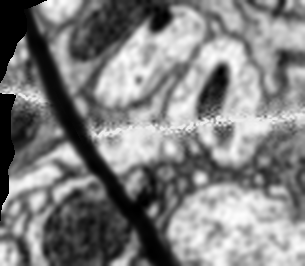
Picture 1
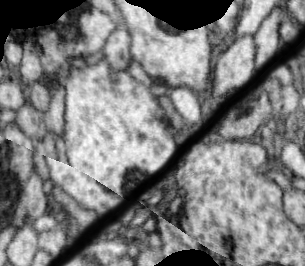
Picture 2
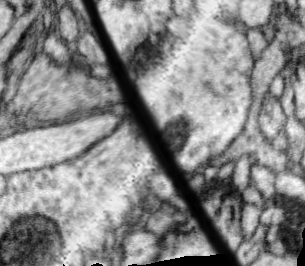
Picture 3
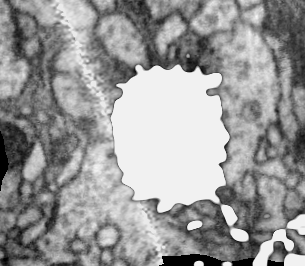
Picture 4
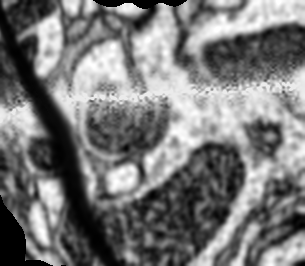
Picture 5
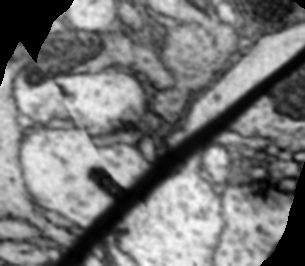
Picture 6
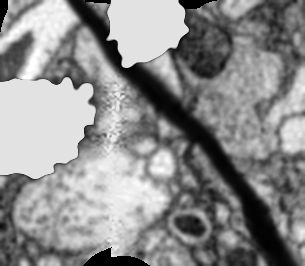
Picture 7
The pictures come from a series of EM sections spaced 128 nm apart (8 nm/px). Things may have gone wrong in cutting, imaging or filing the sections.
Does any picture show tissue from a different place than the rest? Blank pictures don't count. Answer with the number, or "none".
5

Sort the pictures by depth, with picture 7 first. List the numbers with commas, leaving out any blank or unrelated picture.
7, 1, 6, 3, 2, 4

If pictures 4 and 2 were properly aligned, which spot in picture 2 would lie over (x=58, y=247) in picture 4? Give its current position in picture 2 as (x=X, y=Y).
(x=282, y=258)

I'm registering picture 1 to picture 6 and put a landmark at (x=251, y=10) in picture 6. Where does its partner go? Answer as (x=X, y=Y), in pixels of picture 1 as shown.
(x=43, y=112)

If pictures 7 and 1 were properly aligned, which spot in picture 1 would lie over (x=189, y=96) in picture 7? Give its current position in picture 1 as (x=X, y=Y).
(x=87, y=92)

